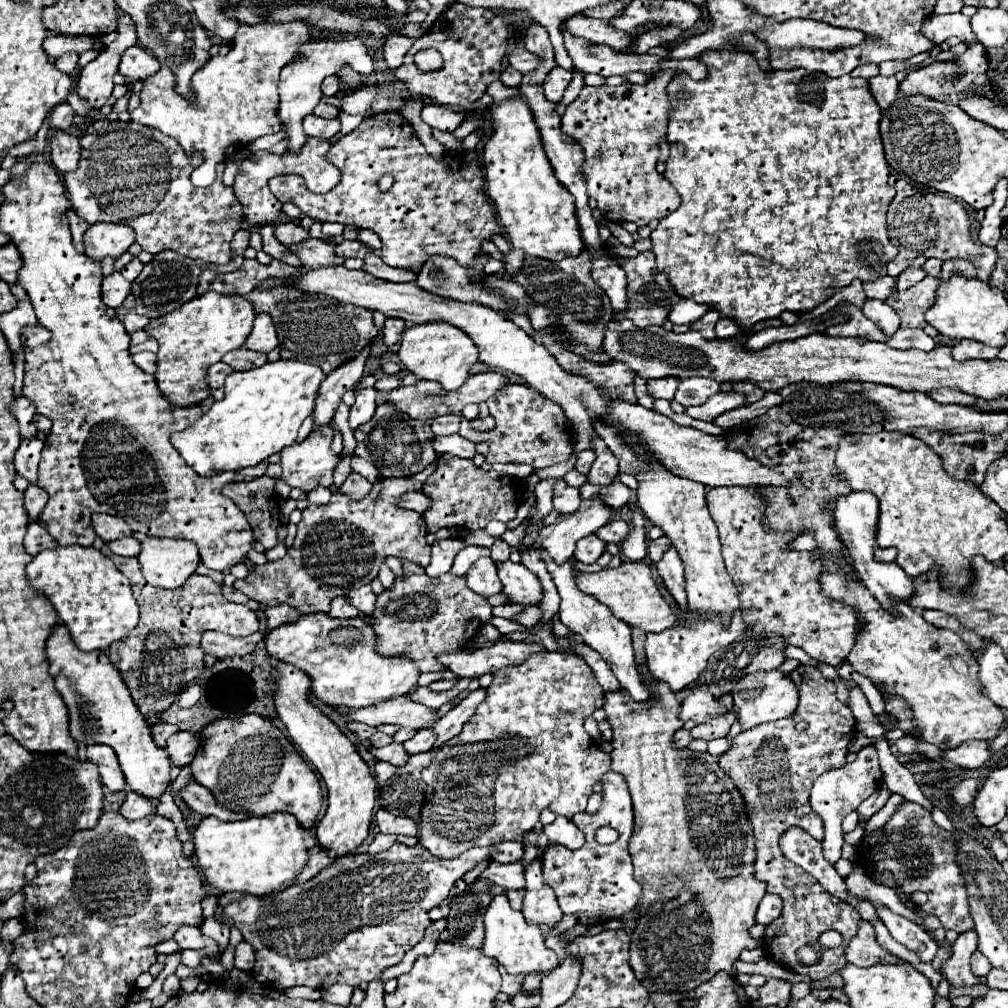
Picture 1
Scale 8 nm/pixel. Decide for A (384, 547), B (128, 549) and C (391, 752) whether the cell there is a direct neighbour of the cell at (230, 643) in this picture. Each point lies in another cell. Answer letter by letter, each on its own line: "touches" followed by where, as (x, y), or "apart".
A: touches (259, 602)
B: apart
C: apart

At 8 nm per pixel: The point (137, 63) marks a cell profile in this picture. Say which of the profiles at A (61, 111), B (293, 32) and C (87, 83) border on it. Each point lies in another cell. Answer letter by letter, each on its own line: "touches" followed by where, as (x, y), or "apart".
A: apart
B: touches (152, 74)
C: touches (122, 54)

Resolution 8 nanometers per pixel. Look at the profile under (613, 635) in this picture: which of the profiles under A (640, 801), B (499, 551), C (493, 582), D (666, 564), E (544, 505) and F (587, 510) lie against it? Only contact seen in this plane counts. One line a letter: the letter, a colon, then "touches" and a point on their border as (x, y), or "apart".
A: touches (632, 698)
B: apart
C: apart
D: apart
E: apart
F: touches (553, 559)

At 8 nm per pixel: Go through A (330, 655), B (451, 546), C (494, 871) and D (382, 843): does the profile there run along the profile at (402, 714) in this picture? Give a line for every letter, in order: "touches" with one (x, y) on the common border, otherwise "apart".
A: touches (378, 702)
B: apart
C: apart
D: apart

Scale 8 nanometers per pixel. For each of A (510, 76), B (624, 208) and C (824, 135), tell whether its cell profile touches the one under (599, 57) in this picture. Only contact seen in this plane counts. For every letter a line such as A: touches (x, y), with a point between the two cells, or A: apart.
A: apart
B: touches (663, 69)
C: touches (694, 78)

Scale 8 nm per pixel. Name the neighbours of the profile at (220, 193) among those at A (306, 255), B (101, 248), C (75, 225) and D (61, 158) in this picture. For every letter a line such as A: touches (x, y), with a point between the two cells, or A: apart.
A: apart
B: touches (116, 222)
C: touches (79, 216)
D: touches (79, 158)

